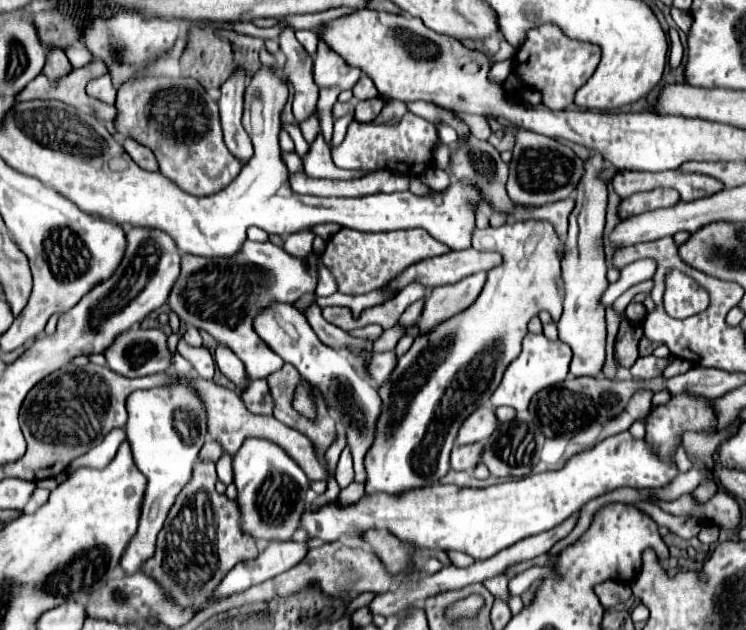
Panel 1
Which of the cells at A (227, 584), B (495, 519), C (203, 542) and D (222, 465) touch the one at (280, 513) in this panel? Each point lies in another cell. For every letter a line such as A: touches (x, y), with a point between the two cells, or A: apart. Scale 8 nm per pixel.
A: touches (280, 540)
B: touches (302, 515)
C: touches (239, 522)
D: touches (232, 469)

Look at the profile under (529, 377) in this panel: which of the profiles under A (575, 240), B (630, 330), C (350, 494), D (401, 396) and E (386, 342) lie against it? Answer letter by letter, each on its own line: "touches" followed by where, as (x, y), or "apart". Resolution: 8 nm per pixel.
A: touches (571, 351)
B: apart
C: apart
D: touches (507, 368)
E: apart

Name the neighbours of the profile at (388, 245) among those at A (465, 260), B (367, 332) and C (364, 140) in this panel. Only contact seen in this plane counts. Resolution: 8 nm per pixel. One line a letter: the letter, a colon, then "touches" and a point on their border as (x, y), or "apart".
A: touches (413, 263)
B: apart
C: apart

